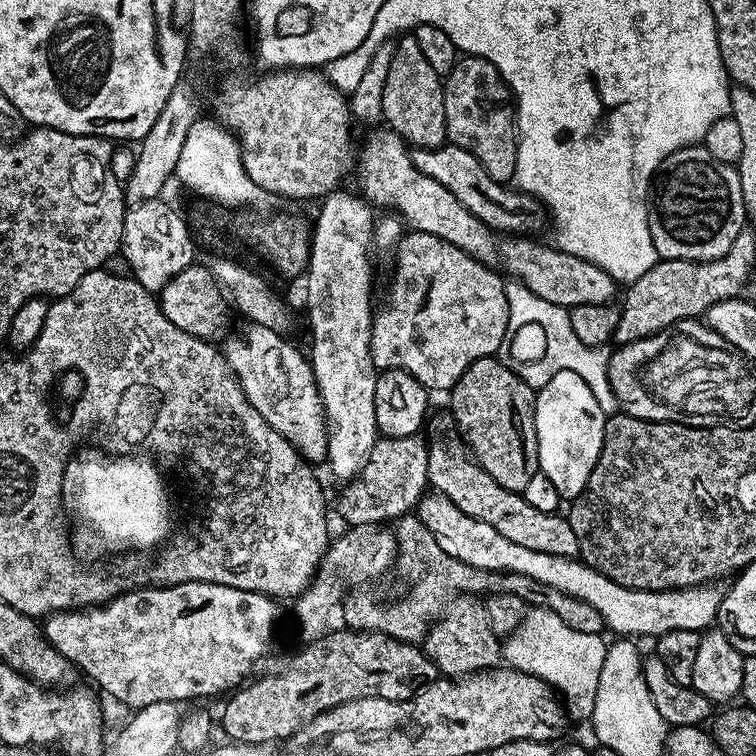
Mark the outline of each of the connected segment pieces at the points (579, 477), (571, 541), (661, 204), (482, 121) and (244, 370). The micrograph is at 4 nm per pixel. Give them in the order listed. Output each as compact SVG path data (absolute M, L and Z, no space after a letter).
M562 370L558 374L554 374L554 378L550 378L550 382L546 382L546 386L542 386L536 392L536 407L532 409L532 413L536 427L539 475L550 478L550 483L554 485L554 490L558 490L560 497L571 502L576 499L578 494L582 494L582 490L598 462L598 454L602 454L606 415L598 406L598 401L594 398L594 393L586 382L570 370Z
M451 411L435 412L426 420L428 483L431 491L440 492L450 498L450 502L454 502L454 506L458 506L462 514L470 514L478 518L478 522L494 526L498 534L510 538L510 542L518 542L518 546L527 546L528 549L538 550L542 554L579 557L578 538L574 538L567 518L556 512L534 510L534 506L530 506L530 502L526 502L521 493L498 486L498 482L494 482L494 478L490 478L490 474L486 474L470 455L464 441L460 439L456 419L452 417Z
M693 146L691 148L680 148L674 154L667 156L660 167L656 169L654 177L654 187L650 192L650 203L648 206L648 225L650 226L650 238L654 242L654 250L657 257L662 260L717 260L734 246L734 238L745 231L746 228L746 206L742 202L742 182L738 182L738 174L733 165L726 162L718 162L714 154L710 154L703 146Z
M465 55L444 80L444 109L446 110L446 126L448 140L462 150L474 154L478 162L499 184L508 184L516 175L516 117L514 115L514 97L508 90L508 83L500 77L500 72L486 58Z
M251 323L240 336L232 337L222 346L222 353L228 367L235 373L247 400L269 422L272 429L282 434L293 449L307 462L323 463L327 459L327 420L324 419L324 408L321 402L316 379L313 376L309 359L281 333L273 329Z

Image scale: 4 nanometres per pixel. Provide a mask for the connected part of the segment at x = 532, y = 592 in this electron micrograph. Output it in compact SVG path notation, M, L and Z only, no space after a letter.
M407 514L397 519L394 527L396 538L396 558L394 573L396 578L390 592L388 604L368 604L364 608L365 629L384 632L390 638L407 644L419 645L429 628L440 619L446 605L457 594L495 594L505 592L522 598L525 605L549 608L570 630L582 630L582 634L601 635L605 631L604 619L586 602L570 594L548 588L545 584L534 582L513 572L487 572L481 568L458 561L438 546L437 539L426 530L418 516Z

